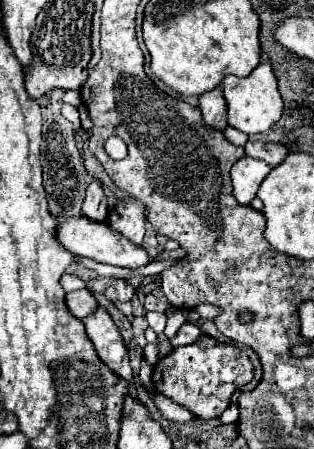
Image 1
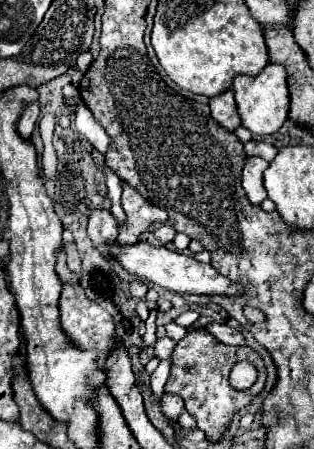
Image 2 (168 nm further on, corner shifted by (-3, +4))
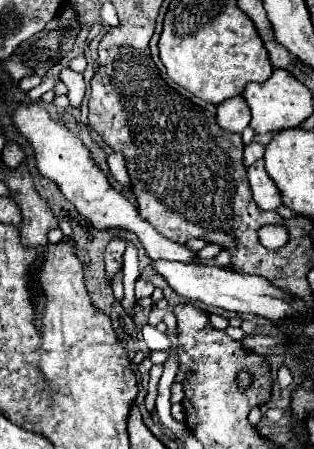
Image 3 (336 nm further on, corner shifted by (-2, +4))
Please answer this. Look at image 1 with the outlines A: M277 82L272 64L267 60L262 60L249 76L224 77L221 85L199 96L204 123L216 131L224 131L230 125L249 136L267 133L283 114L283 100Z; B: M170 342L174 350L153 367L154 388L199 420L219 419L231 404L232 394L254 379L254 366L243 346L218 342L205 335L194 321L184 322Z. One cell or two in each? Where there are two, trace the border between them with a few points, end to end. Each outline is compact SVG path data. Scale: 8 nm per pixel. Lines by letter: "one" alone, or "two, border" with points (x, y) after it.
A: two, border (221, 85), (226, 103), (226, 118), (229, 124)
B: two, border (204, 335), (202, 334), (193, 342), (180, 344), (175, 347)

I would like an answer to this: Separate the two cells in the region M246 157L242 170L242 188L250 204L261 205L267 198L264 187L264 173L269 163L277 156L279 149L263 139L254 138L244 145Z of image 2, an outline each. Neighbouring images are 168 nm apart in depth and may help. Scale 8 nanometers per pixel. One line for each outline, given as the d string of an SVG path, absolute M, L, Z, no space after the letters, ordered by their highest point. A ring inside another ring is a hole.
M254 138L246 142L244 145L246 157L257 156L266 160L266 162L272 162L272 160L279 153L279 149L269 142L263 141L263 139Z
M257 156L245 157L242 170L242 188L252 205L261 205L261 202L267 198L267 191L264 187L264 173L269 167L269 163Z

